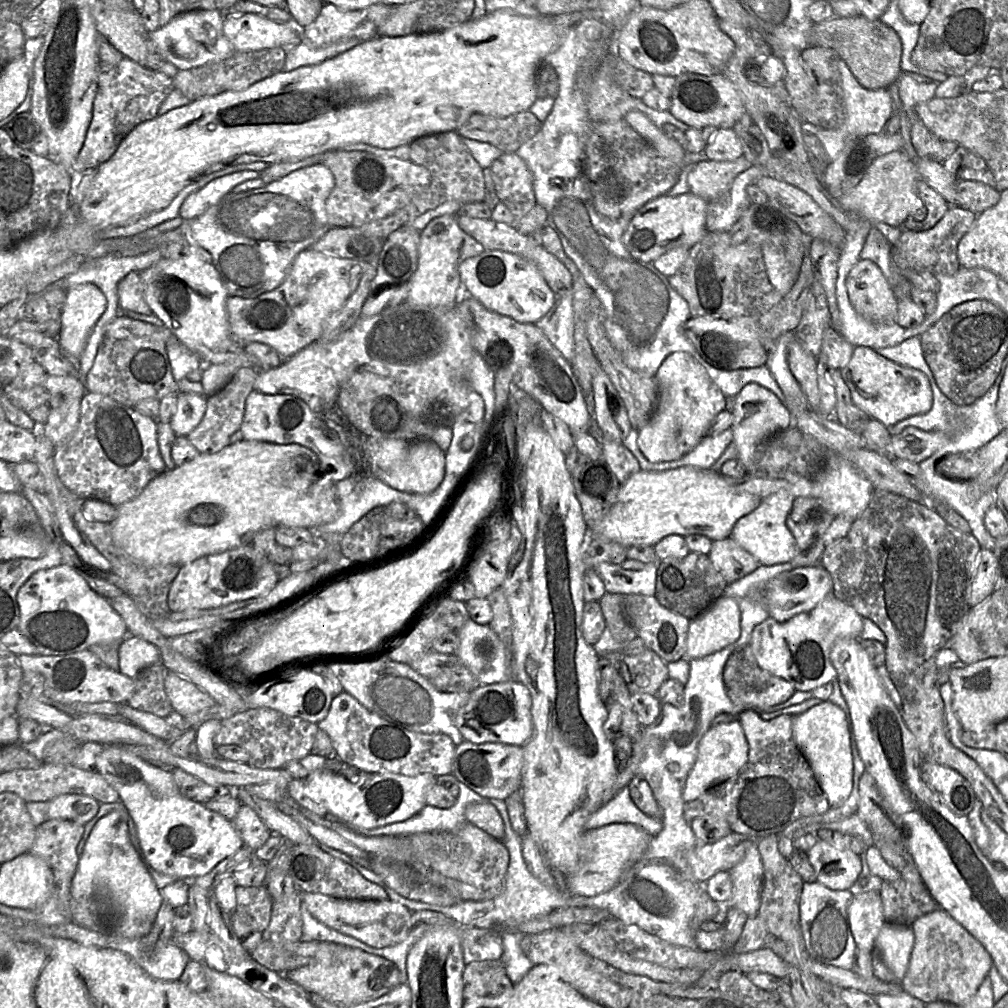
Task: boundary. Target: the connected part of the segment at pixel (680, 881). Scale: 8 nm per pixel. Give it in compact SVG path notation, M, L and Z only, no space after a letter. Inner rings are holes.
M743 598L738 599L738 603L741 612L741 633L737 641L713 654L688 661L690 674L684 685L683 705L674 707L668 703L661 703L661 716L651 726L644 727L641 738L633 742L633 752L628 765L618 771L612 787L602 799L602 805L608 803L622 788L629 786L635 776L642 776L648 782L663 813L663 829L652 838L649 857L644 855L624 873L612 889L606 892L594 896L571 895L573 907L606 909L624 924L636 925L648 934L672 945L693 950L697 949L695 931L706 921L712 920L723 924L727 904L721 908L704 889L704 884L696 883L692 877L687 861L688 853L699 843L684 818L686 802L683 800L682 792L688 774L695 764L698 744L713 725L713 719L720 713L742 713L743 708L735 705L726 693L723 670L735 650L750 643L754 628L769 617L766 608L759 602ZM694 883L702 886L705 893L696 890Z

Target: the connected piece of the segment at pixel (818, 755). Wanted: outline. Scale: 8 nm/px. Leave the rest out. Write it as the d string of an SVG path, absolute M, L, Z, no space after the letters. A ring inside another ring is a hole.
M823 702L794 716L792 733L796 745L808 760L829 805L832 807L841 805L852 792L854 774L851 740L844 711L832 702Z

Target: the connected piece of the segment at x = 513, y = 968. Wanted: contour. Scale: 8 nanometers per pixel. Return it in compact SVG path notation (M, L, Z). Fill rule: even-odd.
M510 928L503 929L502 933L504 952L499 960L502 960L505 973L513 984L519 982L534 967L521 949L520 943L524 935L526 934Z

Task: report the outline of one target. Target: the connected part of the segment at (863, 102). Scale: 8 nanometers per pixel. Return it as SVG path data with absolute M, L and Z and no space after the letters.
M839 59L839 84L845 104L844 121L837 128L818 128L816 130L816 136L824 147L830 162L839 156L850 138L882 133L895 111L895 104L889 89L866 89L842 59Z

